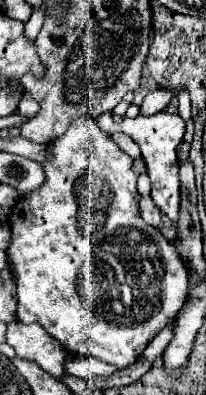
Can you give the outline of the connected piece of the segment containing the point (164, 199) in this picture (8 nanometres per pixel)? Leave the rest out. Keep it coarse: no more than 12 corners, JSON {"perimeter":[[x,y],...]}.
{"perimeter":[[176,113],[98,117],[102,131],[128,133],[142,151],[152,199],[176,225],[180,213]]}

